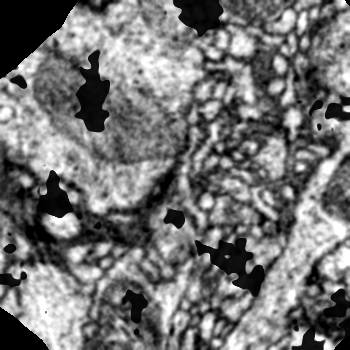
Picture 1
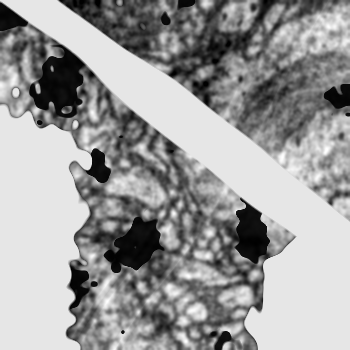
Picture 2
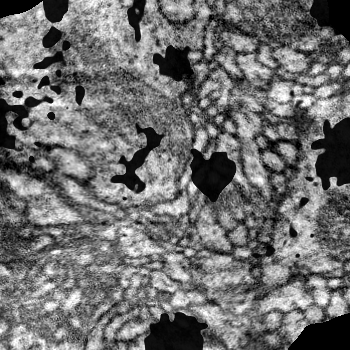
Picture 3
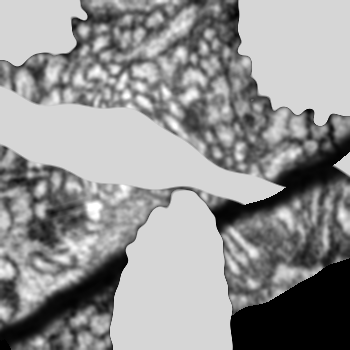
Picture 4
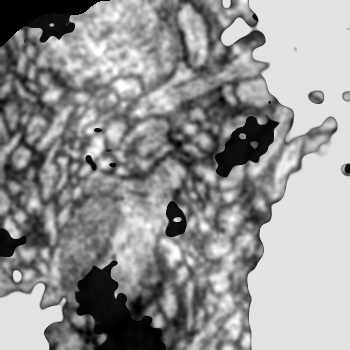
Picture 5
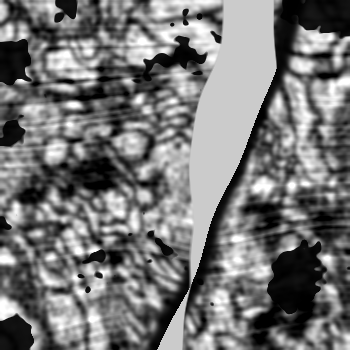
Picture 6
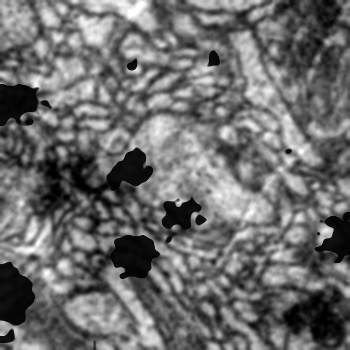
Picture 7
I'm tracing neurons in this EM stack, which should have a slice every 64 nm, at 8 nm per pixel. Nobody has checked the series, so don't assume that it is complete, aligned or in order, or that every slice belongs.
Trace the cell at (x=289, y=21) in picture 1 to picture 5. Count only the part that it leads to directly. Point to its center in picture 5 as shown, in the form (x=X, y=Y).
(x=11, y=112)

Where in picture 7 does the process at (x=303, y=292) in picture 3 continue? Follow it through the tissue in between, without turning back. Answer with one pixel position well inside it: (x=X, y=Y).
(x=97, y=31)

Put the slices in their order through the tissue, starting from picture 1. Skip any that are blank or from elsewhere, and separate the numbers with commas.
1, 2, 3, 4, 5, 6, 7

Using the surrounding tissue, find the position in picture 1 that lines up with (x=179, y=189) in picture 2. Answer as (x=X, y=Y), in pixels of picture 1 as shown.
(x=197, y=161)

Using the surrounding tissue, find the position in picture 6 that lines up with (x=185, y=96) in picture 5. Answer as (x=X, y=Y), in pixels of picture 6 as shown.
(x=108, y=106)

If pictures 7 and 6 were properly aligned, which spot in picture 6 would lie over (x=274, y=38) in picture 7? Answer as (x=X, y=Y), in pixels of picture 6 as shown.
(x=334, y=107)

